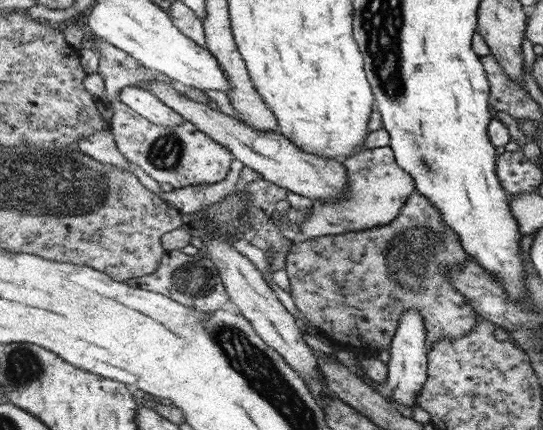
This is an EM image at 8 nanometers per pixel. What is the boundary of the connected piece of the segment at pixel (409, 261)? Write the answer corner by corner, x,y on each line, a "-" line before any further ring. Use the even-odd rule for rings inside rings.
415,191
406,199
405,206
393,222
360,232
323,236
292,244
286,255
285,269
292,289
291,297
312,325
317,326
339,348
376,355
378,350
390,349
403,313
407,310
417,310
426,320
430,347
443,338
461,338
469,334
477,326
477,312
467,297
454,291
450,269
460,268
471,260
469,252
462,247
461,236
445,222
441,212
425,195

